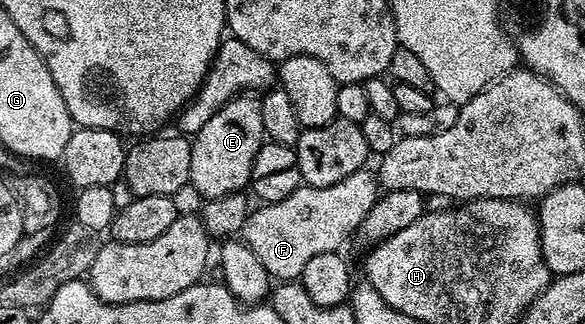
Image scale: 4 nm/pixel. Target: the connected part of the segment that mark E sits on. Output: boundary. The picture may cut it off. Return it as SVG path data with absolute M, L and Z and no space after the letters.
M245 93L231 99L197 135L191 136L192 156L190 157L190 177L188 181L198 189L205 199L226 197L243 192L252 182L254 157L265 143L262 129L262 109L260 99Z

